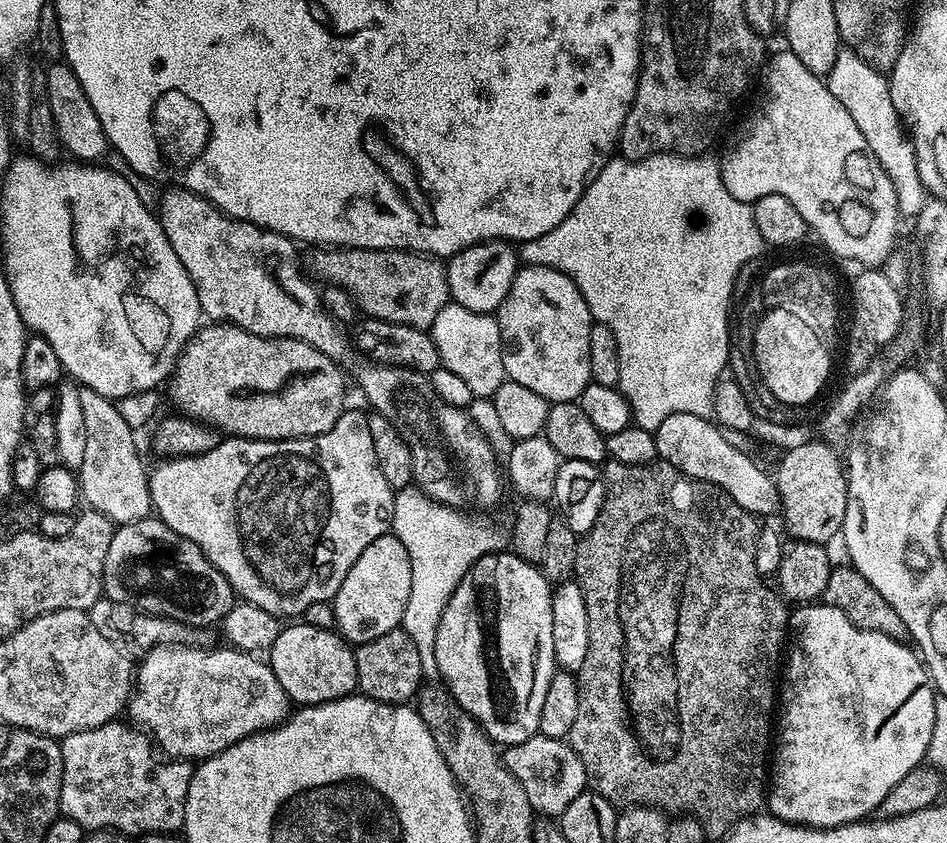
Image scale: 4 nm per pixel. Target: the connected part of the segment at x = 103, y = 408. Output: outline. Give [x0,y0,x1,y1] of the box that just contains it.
[78,388,153,525]

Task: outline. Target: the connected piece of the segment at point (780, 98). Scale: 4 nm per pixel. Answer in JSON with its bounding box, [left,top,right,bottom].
[719,50,902,266]

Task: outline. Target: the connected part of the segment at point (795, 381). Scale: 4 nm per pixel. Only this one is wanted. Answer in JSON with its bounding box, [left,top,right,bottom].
[754,308,832,406]

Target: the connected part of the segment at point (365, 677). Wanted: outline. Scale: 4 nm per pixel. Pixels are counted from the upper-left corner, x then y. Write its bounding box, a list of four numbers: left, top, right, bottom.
[354,627,425,705]

